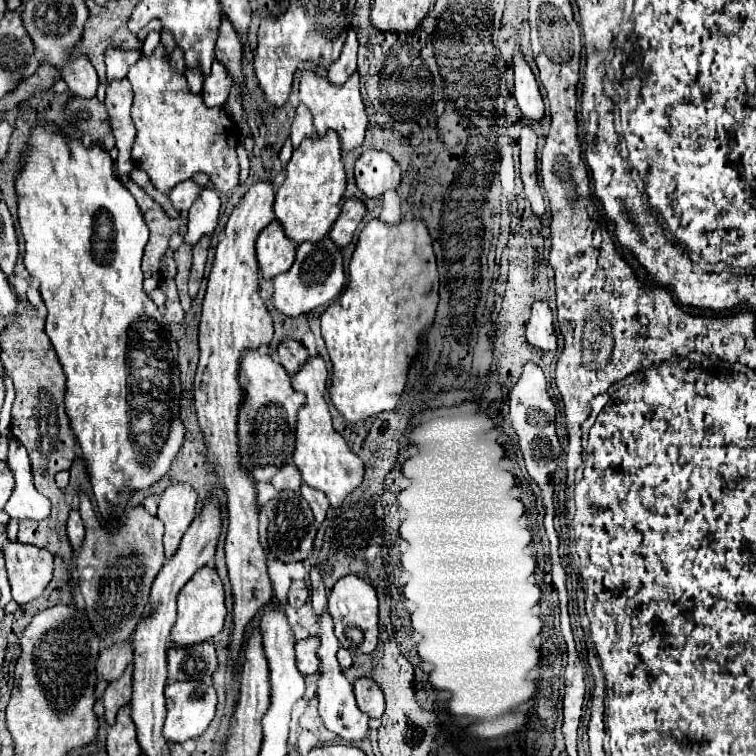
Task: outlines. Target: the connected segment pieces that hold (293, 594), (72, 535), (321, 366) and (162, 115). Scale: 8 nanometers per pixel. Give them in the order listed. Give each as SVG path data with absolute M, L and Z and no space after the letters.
M303 579L293 581L291 587L289 587L289 593L287 593L287 601L289 601L289 605L297 609L297 607L305 605L307 599L309 599L309 587L307 587L307 583L305 583Z
M71 509L71 513L69 513L69 521L67 521L67 535L69 535L69 543L71 543L73 549L81 545L85 531L83 531L83 519L81 519L81 515L79 515L77 509Z
M313 355L311 361L307 361L307 365L297 375L293 375L293 387L301 389L303 395L307 397L305 407L299 411L293 459L303 475L303 481L313 489L323 491L327 495L331 507L339 507L343 503L343 499L363 483L365 465L347 447L347 441L343 439L343 435L333 429L331 413L329 413L329 405L327 405L327 393L325 393L327 391L325 361L319 355Z
M161 45L153 51L151 57L141 57L141 61L137 61L137 65L129 69L127 79L133 85L133 95L135 95L133 113L131 113L133 123L137 127L137 137L131 149L133 163L149 173L153 185L161 193L169 193L177 183L191 179L197 171L203 171L211 177L215 189L227 195L237 185L237 177L239 177L239 161L235 153L235 147L239 143L239 129L235 121L227 115L227 111L223 107L211 109L203 105L203 97L191 93L185 77L171 71L169 61L163 57Z

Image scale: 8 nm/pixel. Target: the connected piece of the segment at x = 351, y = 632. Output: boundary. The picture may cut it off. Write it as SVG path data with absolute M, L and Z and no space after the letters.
M357 575L341 577L329 593L329 613L335 623L335 635L351 653L371 653L379 641L377 629L377 591Z

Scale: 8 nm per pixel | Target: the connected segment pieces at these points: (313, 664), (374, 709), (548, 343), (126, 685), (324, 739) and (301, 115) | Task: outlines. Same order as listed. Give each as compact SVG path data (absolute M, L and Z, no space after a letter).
M307 637L303 641L295 643L295 657L297 657L297 667L303 675L313 675L321 667L321 659L317 657L319 649L319 637Z
M359 677L355 681L355 697L357 697L359 709L363 713L367 713L369 717L381 717L383 715L383 711L385 711L383 691L373 679Z
M545 301L533 303L533 311L531 311L525 337L527 337L527 343L533 347L539 347L543 351L555 351L557 337L553 331L553 313Z
M127 665L123 675L119 679L111 681L109 687L103 693L105 717L107 717L109 725L115 723L115 715L117 715L119 707L123 707L123 705L127 705L131 701L131 687L133 687L133 667Z
M313 697L309 703L307 703L307 709L305 713L301 715L299 719L299 725L307 731L311 731L321 743L329 743L335 739L335 735L331 731L327 731L327 727L323 725L323 721L319 719L319 713L317 713L317 697Z
M301 103L297 107L297 115L295 115L295 121L291 125L291 141L293 141L293 147L297 147L307 135L313 135L313 117L307 111L307 107Z

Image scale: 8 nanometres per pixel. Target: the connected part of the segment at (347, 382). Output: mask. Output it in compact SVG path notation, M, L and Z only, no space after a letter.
M371 219L359 235L355 253L349 263L349 283L343 293L321 315L321 335L325 339L331 363L333 385L331 401L349 423L393 411L407 385L411 363L419 355L421 333L431 329L439 303L439 275L433 253L433 241L427 225L421 219L387 225L381 219Z

